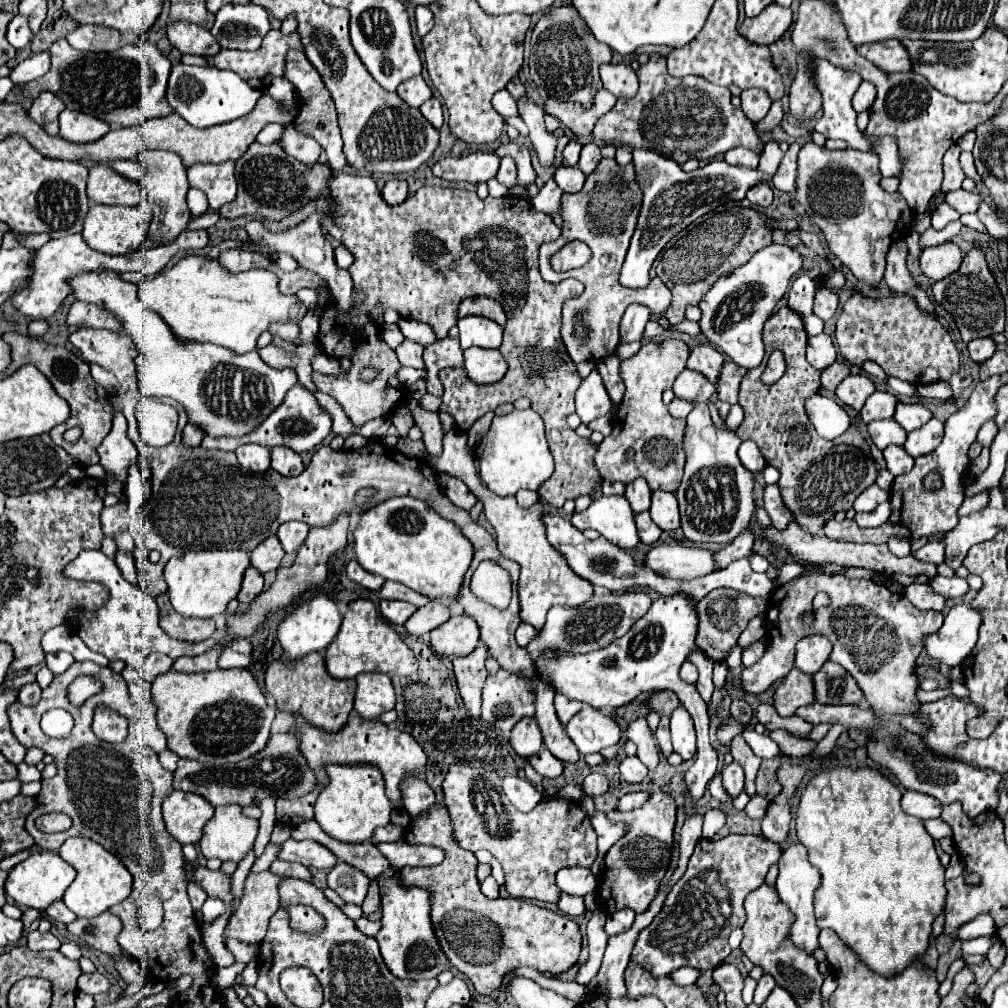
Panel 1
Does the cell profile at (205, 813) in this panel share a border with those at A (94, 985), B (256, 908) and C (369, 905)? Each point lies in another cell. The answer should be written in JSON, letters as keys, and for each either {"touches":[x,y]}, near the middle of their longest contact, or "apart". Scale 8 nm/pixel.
{"A":"apart","B":"apart","C":"apart"}

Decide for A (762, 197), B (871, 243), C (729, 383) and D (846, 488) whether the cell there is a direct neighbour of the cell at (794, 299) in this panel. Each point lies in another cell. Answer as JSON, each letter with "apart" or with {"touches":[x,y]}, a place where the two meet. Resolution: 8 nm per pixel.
{"A":"apart","B":"apart","C":"apart","D":{"touches":[795,311]}}

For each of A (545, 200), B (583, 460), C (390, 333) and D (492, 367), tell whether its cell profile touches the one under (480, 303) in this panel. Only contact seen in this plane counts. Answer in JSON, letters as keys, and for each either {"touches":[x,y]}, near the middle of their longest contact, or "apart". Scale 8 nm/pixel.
{"A":"apart","B":{"touches":[484,296]},"C":"apart","D":"apart"}

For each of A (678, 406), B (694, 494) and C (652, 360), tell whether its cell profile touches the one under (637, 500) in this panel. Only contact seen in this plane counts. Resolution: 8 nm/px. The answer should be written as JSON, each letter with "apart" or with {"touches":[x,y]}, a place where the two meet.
{"A":"apart","B":"apart","C":{"touches":[643,479]}}

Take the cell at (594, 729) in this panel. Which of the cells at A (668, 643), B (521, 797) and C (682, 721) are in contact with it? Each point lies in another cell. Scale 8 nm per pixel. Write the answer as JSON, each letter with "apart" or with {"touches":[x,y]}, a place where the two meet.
{"A":{"touches":[595,707]},"B":"apart","C":"apart"}

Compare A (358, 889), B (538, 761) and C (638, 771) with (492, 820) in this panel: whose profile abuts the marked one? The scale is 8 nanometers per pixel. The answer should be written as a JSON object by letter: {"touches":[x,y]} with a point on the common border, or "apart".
{"A":"apart","B":"apart","C":"apart"}

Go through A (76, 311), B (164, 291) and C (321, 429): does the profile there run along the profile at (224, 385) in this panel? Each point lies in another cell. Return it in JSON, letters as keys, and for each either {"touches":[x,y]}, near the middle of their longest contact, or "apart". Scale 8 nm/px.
{"A":{"touches":[103,309]},"B":{"touches":[200,341]},"C":{"touches":[259,424]}}

